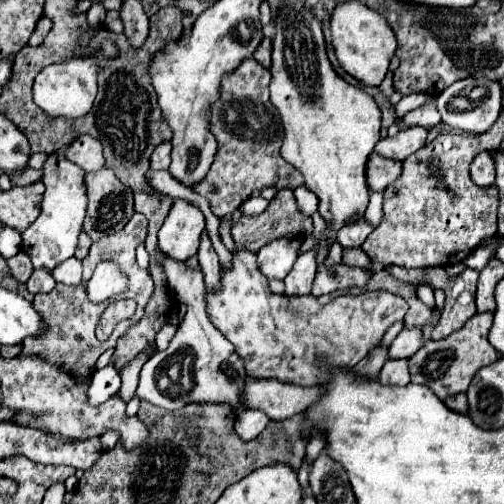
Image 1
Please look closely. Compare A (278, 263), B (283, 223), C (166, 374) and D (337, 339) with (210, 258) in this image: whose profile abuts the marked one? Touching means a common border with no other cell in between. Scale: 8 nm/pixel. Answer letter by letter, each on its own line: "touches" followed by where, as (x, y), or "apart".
A: apart
B: apart
C: touches (203, 277)
D: touches (218, 281)

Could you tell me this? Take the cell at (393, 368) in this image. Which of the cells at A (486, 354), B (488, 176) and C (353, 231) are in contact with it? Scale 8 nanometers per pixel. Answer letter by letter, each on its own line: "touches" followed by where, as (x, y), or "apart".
A: touches (409, 370)
B: apart
C: apart

